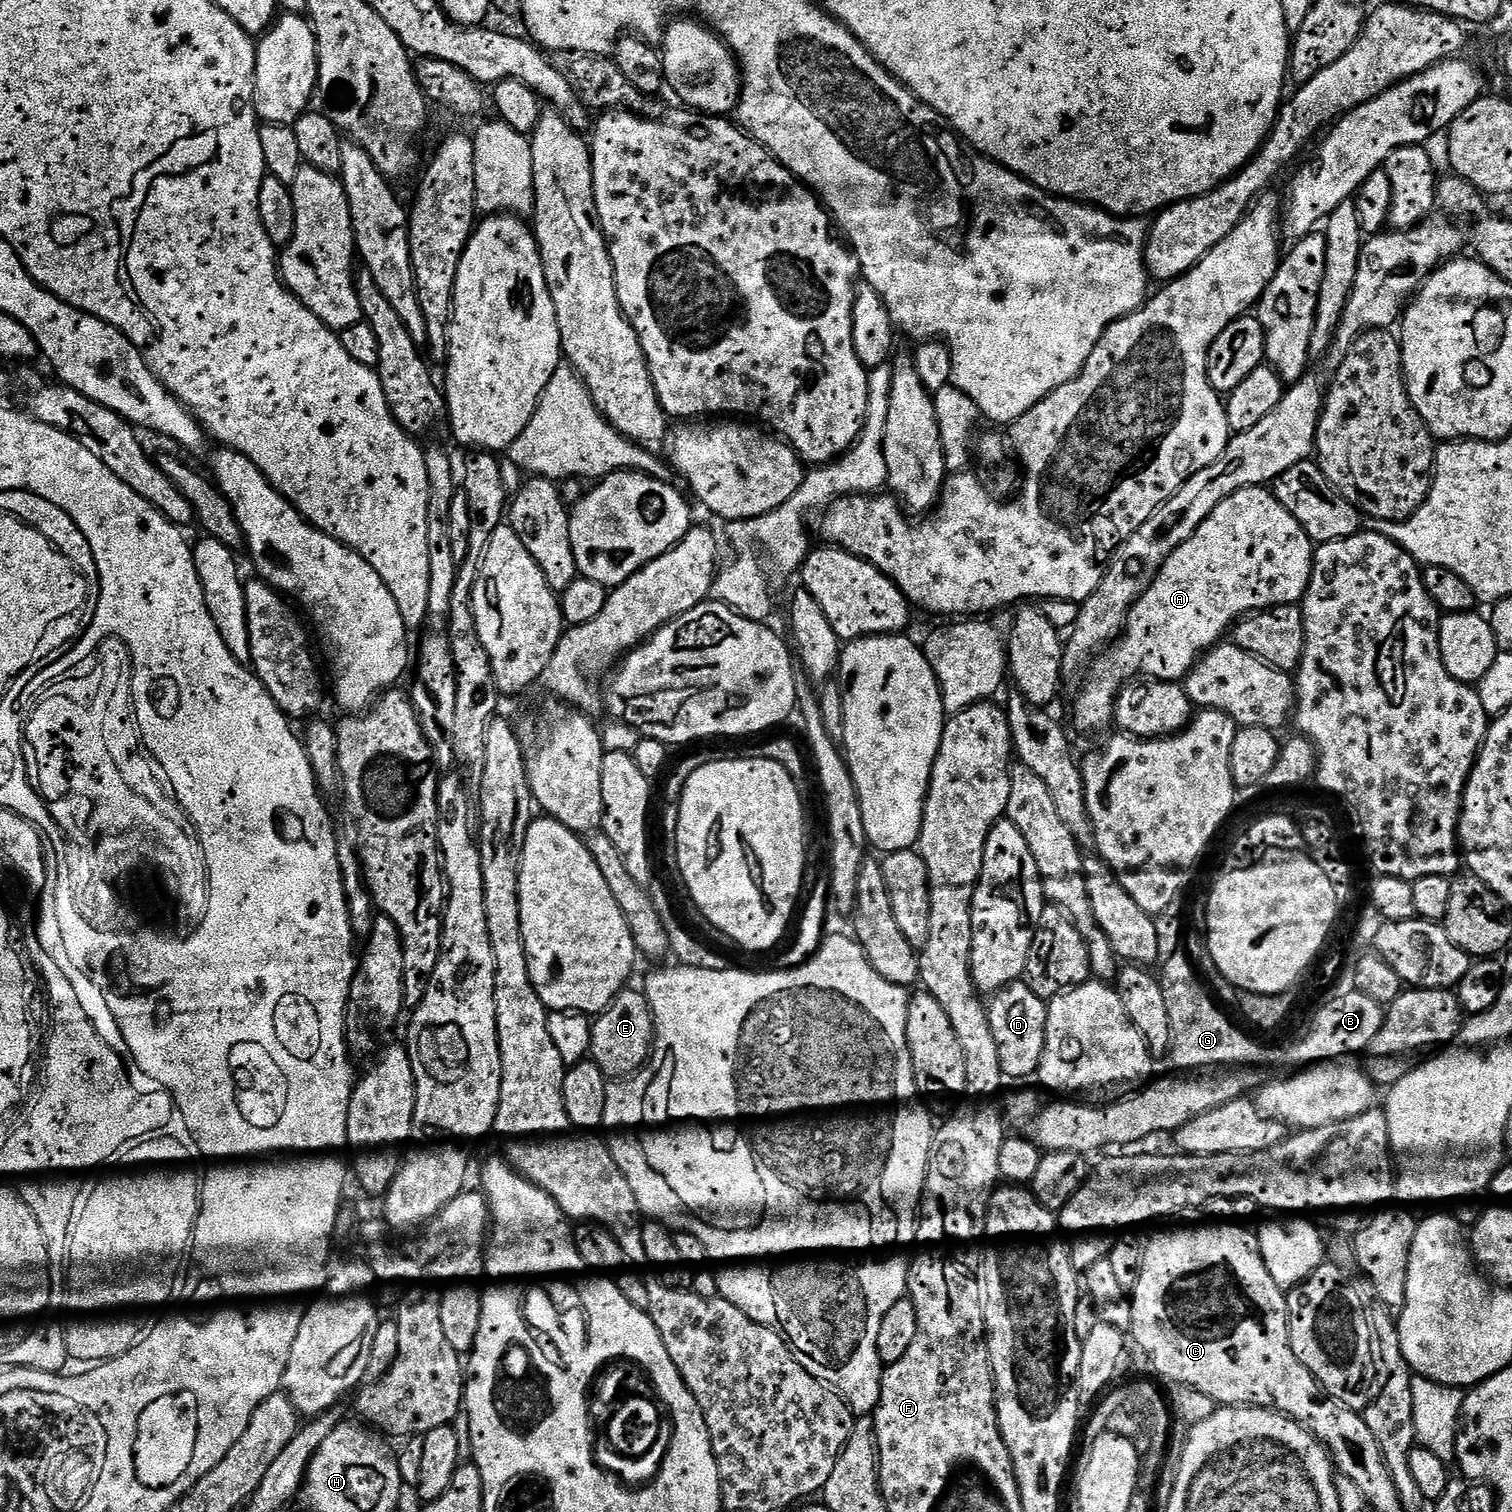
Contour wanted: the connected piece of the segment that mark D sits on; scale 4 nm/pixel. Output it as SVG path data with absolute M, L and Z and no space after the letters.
M1023 982L1008 984L1002 990L998 990L987 1001L988 1017L990 1018L990 1030L994 1030L994 1042L998 1042L998 1062L1002 1062L1002 1070L1009 1081L1020 1080L1023 1076L1036 1076L1040 1070L1042 1054L1046 1046L1046 1018L1048 1017L1048 1005L1030 986Z

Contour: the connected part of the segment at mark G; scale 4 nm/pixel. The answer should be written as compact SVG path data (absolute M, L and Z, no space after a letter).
M1179 950L1163 961L1158 974L1160 985L1165 995L1166 1010L1169 1011L1172 1046L1168 1052L1168 1058L1174 1062L1175 1069L1192 1071L1195 1068L1205 1068L1207 1065L1220 1064L1254 1064L1257 1066L1269 1063L1269 1052L1262 1048L1261 1044L1250 1038L1226 1016L1228 1015L1201 985L1198 986L1193 976L1196 975L1195 967L1191 959L1184 954L1185 951Z

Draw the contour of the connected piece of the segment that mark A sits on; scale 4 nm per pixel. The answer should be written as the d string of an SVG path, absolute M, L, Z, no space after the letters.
M1267 487L1243 488L1230 494L1230 498L1223 500L1208 515L1206 522L1202 522L1202 526L1166 558L1154 582L1150 582L1138 602L1128 610L1123 632L1087 665L1088 677L1072 704L1072 720L1077 730L1096 732L1111 720L1113 723L1116 695L1125 684L1137 678L1183 681L1201 656L1225 639L1224 631L1227 628L1229 631L1236 621L1279 604L1300 604L1310 582L1313 555L1314 542L1306 530L1298 526L1290 510L1286 510Z

